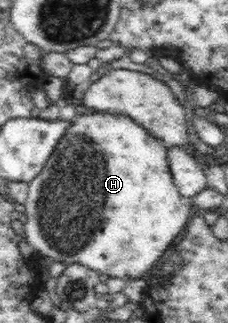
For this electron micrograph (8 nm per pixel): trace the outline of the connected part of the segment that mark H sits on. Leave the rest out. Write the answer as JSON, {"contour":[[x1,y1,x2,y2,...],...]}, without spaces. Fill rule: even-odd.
{"contour":[[80,111,79,115,74,119,75,125,61,139,61,143,57,145,57,149,53,151,53,155,49,157,47,165,43,167,41,173,34,177,28,183,27,201,25,201,27,222,24,224,24,237,31,247,33,247,38,257,47,257,57,263,66,265,81,264,90,271,97,272,104,279,117,279,126,283,127,290,137,291,143,289,143,284,153,277,153,273,161,267,163,259,167,257,167,253,175,248,173,245,184,235,187,225,192,217,189,217,189,201,182,196,173,183,172,176,169,171,169,162,166,153,169,149,162,141,151,137,144,129,138,127,126,117,117,115,99,116,89,112]]}

